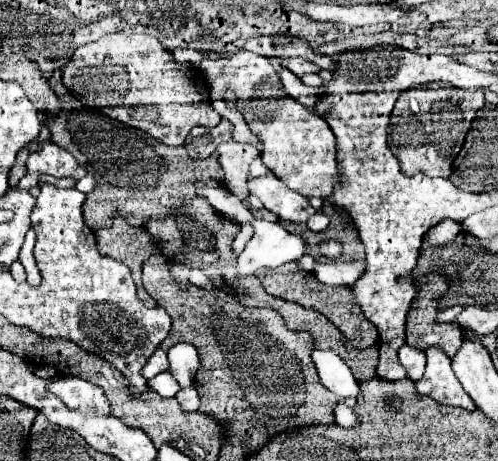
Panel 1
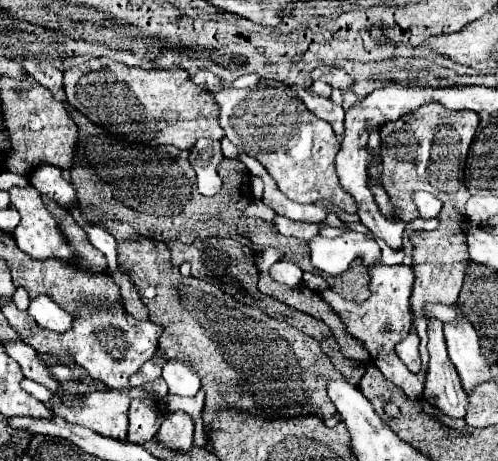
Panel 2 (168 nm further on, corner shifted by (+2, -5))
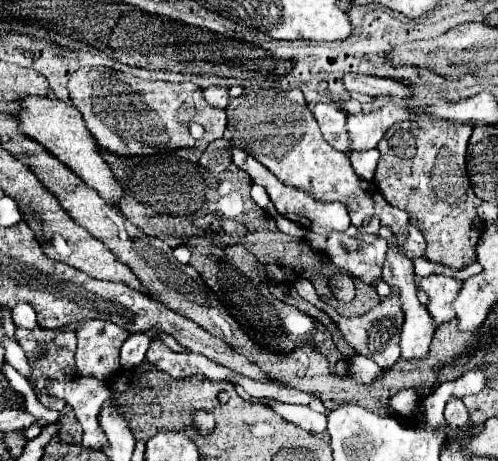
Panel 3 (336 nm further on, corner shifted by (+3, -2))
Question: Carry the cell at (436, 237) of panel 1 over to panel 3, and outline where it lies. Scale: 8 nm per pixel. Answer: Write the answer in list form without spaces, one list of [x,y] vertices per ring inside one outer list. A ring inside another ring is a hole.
[[[406,120],[390,126],[390,132],[378,142],[380,162],[374,174],[374,182],[380,188],[388,204],[404,210],[414,220],[414,226],[426,236],[426,258],[450,268],[460,268],[462,264],[476,262],[476,242],[482,232],[482,220],[476,208],[482,200],[472,192],[472,184],[466,172],[466,148],[472,136],[472,126],[450,122],[450,120]]]

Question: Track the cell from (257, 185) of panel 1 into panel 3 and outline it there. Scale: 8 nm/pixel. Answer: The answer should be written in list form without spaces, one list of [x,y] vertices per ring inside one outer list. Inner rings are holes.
[[[234,148],[234,152],[232,152],[232,162],[234,162],[238,168],[242,168],[244,172],[248,172],[250,178],[252,178],[256,184],[260,184],[260,186],[266,188],[270,200],[274,202],[276,210],[278,210],[284,218],[288,218],[288,220],[292,220],[292,222],[296,222],[296,224],[300,224],[300,226],[304,226],[304,228],[308,228],[308,230],[312,230],[312,232],[318,232],[318,234],[322,234],[322,236],[328,236],[328,234],[334,232],[334,230],[336,230],[336,232],[348,230],[348,226],[350,226],[350,216],[348,216],[348,212],[346,212],[346,208],[344,208],[342,204],[338,204],[338,202],[320,202],[320,200],[312,198],[306,190],[300,190],[300,188],[294,188],[294,186],[286,186],[286,184],[280,182],[266,166],[262,166],[256,158],[252,158],[250,154],[246,154],[246,152],[240,150],[240,148]]]

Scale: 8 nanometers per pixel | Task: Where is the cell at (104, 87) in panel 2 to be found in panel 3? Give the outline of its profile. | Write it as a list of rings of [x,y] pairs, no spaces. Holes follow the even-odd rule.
[[[84,66],[70,78],[68,84],[70,100],[80,110],[86,120],[88,130],[96,138],[96,142],[114,156],[150,156],[160,150],[178,150],[178,148],[196,148],[204,152],[212,140],[222,138],[226,128],[226,112],[208,106],[202,90],[196,84],[170,84],[170,82],[146,82],[132,74],[116,72],[112,68],[92,68]],[[200,124],[204,128],[202,140],[190,136],[190,126]]]

